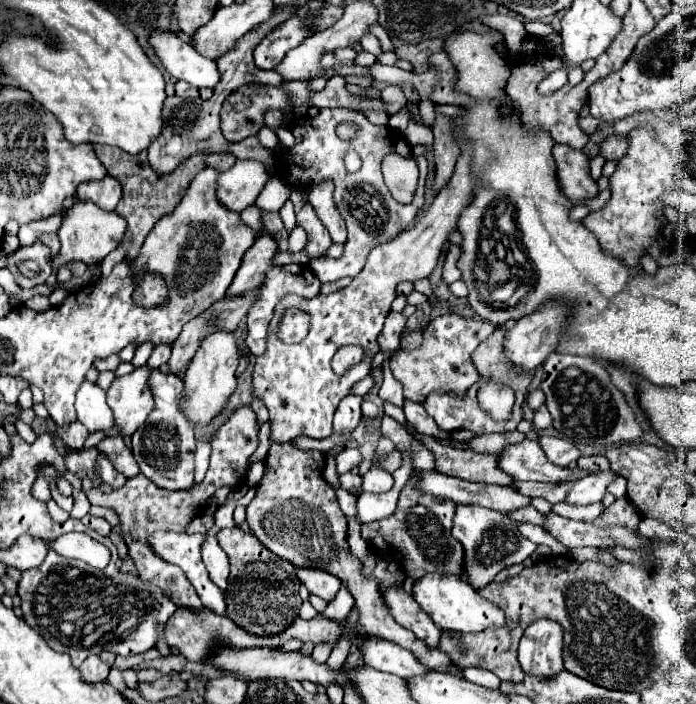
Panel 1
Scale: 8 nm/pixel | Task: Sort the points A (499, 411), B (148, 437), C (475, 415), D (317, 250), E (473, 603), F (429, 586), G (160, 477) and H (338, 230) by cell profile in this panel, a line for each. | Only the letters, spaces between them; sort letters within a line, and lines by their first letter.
A
B G
C
D
E F
H

